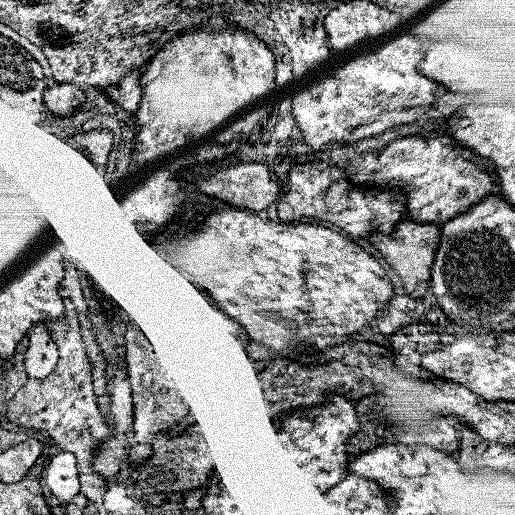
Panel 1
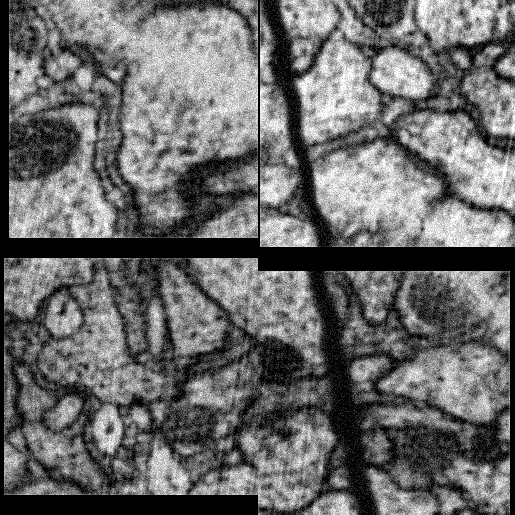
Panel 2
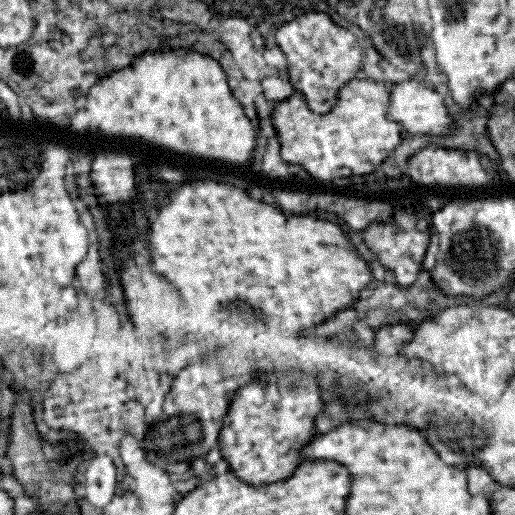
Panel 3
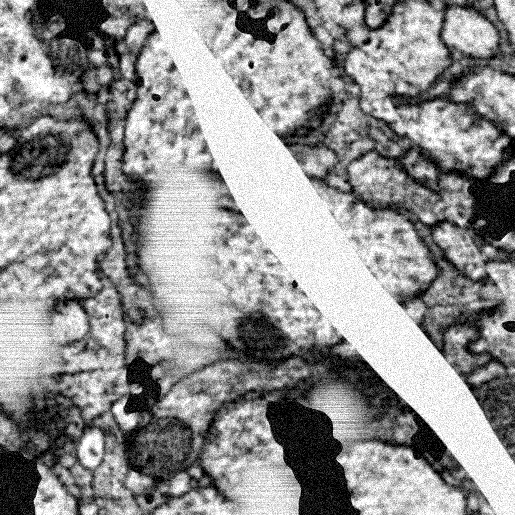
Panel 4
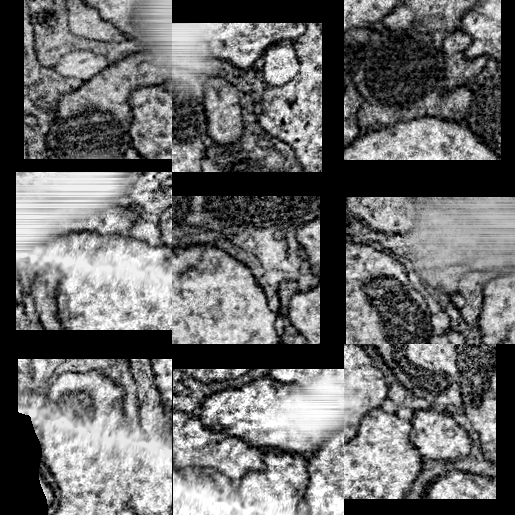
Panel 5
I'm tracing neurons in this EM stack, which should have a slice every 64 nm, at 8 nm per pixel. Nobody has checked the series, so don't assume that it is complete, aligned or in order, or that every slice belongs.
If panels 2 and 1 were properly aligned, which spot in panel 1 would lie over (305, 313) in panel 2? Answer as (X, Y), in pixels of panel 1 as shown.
(294, 283)

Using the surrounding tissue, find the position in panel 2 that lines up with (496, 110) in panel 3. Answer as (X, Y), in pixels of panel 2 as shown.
(475, 72)

